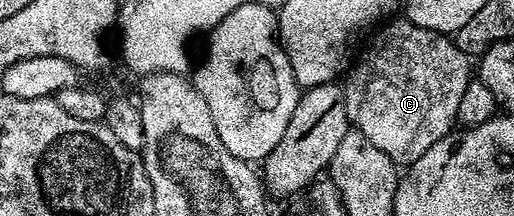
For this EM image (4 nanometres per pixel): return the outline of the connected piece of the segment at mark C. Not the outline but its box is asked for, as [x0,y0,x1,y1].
[342,18,470,166]

